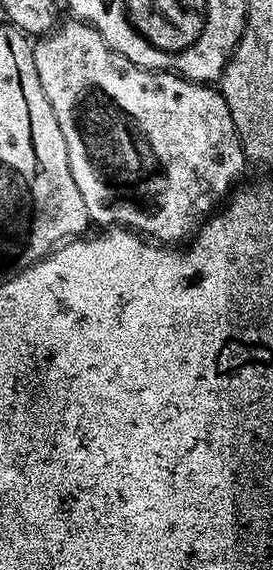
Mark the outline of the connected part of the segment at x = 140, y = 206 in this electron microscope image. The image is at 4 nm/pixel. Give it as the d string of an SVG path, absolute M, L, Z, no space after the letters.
M70 17L67 23L60 23L53 29L47 30L33 44L36 73L40 77L40 85L44 85L44 97L48 97L52 105L52 113L56 113L60 133L64 133L64 145L68 145L68 165L72 169L72 181L76 181L76 189L80 189L80 197L84 197L84 205L88 209L91 220L95 224L102 223L98 225L117 225L133 229L154 241L178 241L174 239L184 236L190 226L192 229L199 221L205 220L231 194L235 186L234 178L241 173L242 166L247 166L248 163L242 151L242 141L238 138L238 126L232 121L232 113L228 109L225 97L217 86L196 83L172 71L136 66L132 61L128 61L128 57L116 53L108 46L96 28L89 23L83 23L77 17Z

